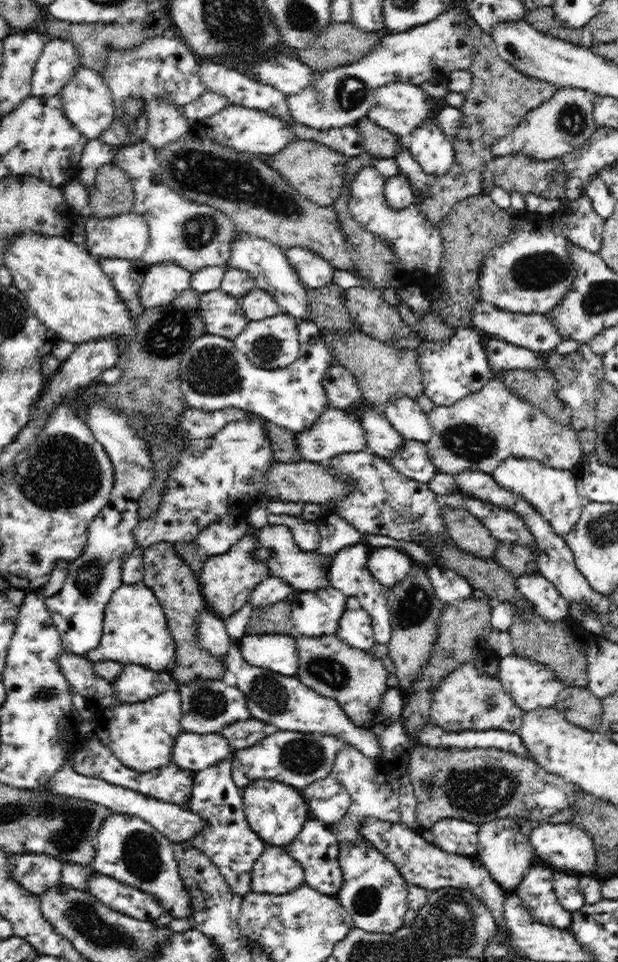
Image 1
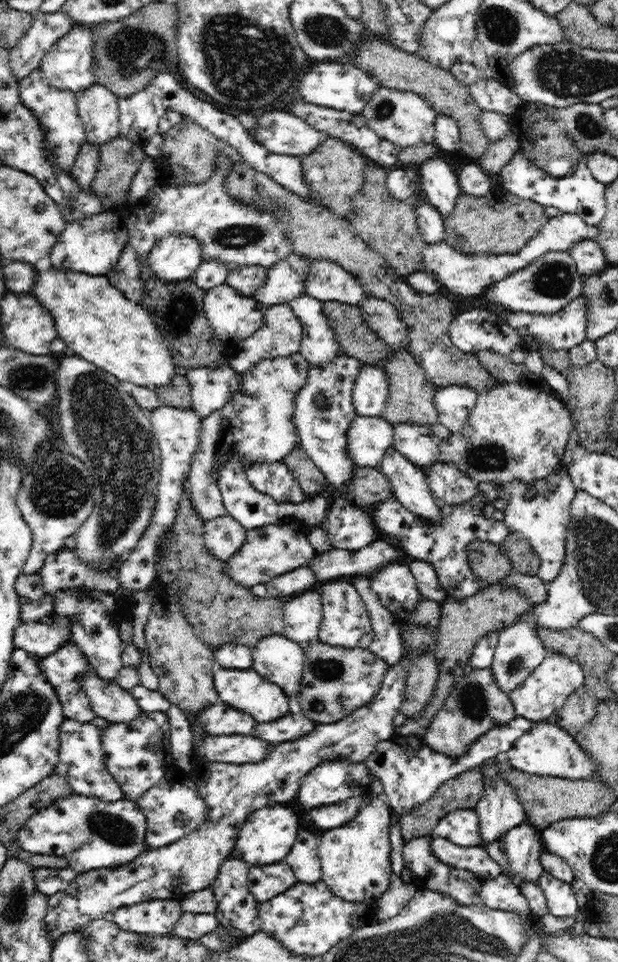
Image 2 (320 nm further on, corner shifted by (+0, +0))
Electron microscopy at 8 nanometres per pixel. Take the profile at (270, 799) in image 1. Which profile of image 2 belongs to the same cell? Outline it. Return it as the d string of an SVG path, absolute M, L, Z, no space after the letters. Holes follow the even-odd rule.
M286 803L270 804L258 808L256 812L248 815L242 824L235 850L242 855L242 859L250 866L267 866L284 861L298 836L298 816Z

